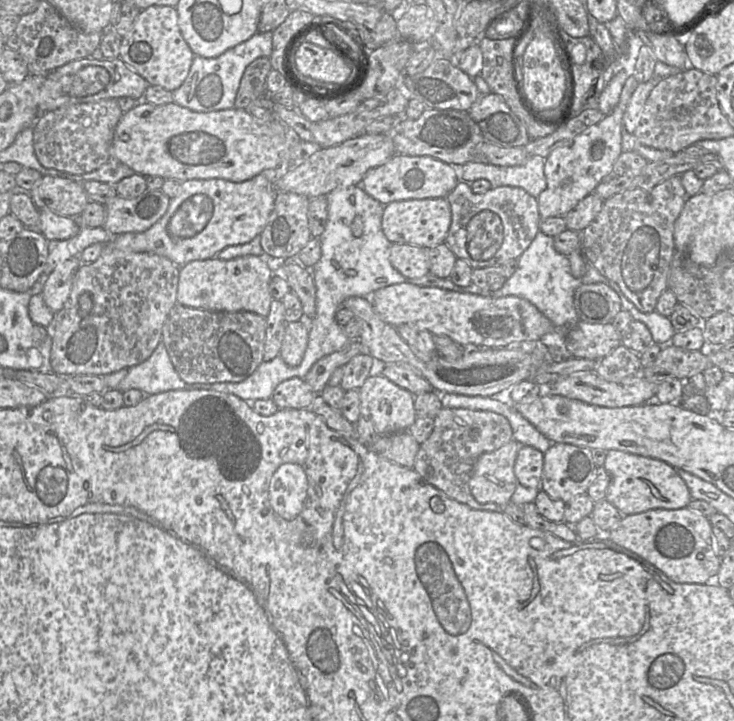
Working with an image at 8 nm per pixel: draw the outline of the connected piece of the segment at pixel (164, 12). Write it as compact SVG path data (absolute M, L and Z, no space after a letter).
M152 5L141 10L131 28L122 38L119 58L150 85L173 92L185 81L195 55L184 40L176 7Z

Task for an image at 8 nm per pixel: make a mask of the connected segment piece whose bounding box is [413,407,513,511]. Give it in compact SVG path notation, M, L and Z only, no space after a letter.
M442 408L434 418L431 435L419 444L413 469L429 484L448 497L475 510L498 511L495 503L479 503L471 494L469 479L476 459L513 440L509 421L492 411L465 408Z

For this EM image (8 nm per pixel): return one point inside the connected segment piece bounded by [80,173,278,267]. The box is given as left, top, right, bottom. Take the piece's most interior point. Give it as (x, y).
(208, 215)

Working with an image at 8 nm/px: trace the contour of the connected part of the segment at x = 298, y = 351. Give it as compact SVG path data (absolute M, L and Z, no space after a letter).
M302 321L286 324L279 355L290 367L298 366L304 356L308 344L309 329Z

